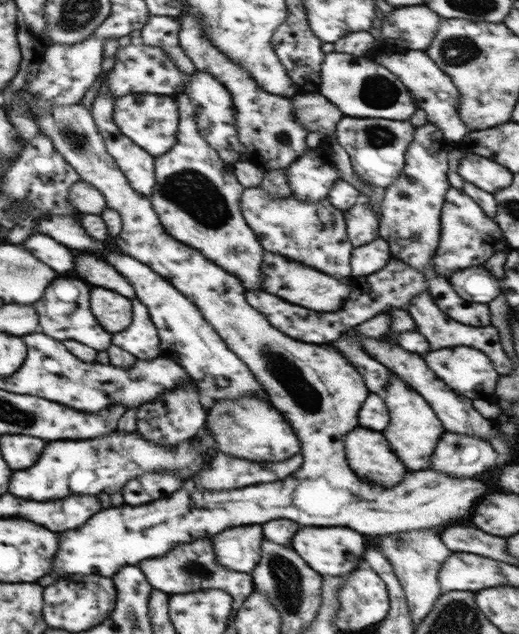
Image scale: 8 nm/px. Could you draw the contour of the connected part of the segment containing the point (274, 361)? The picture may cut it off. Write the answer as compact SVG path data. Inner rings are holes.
M82 103L68 106L59 104L55 108L51 106L51 110L37 111L35 123L39 127L40 134L53 141L55 151L65 157L65 161L75 169L80 179L95 186L105 196L107 207L121 214L123 231L117 237L117 247L123 253L131 255L137 261L148 265L155 273L169 280L201 311L203 318L223 338L230 351L247 365L257 381L265 387L265 392L271 399L270 404L285 415L285 419L289 421L289 425L293 427L293 431L297 433L297 437L301 441L301 455L303 455L301 469L283 481L251 485L245 489L231 489L231 491L199 491L189 481L185 481L179 491L171 493L169 497L157 499L149 505L137 505L137 507L125 505L125 507L117 507L117 509L99 511L85 525L81 525L79 531L63 533L63 559L61 559L61 549L59 549L57 557L55 557L57 561L53 565L55 571L63 571L63 573L79 571L83 575L96 574L111 578L125 565L125 561L127 561L127 565L137 565L139 561L153 559L157 555L163 557L165 553L169 553L169 549L173 549L177 545L193 543L197 539L207 539L207 535L213 537L229 527L267 523L273 519L291 519L291 521L295 521L299 525L307 525L307 527L315 527L315 525L337 527L337 509L339 509L339 525L355 529L357 533L363 533L363 535L391 535L391 533L419 531L419 529L433 529L433 531L441 533L443 529L447 528L447 525L443 525L443 523L467 521L473 513L473 507L481 501L481 497L495 491L495 487L483 477L451 477L447 473L439 473L439 471L431 471L431 469L409 473L405 477L405 481L393 489L371 487L371 485L363 483L361 479L357 479L355 472L349 467L345 449L343 449L345 447L343 439L349 431L359 427L357 413L369 395L369 388L365 385L361 372L352 363L349 363L345 359L345 355L342 355L331 343L315 345L309 342L301 343L272 327L264 313L251 309L247 305L246 290L237 277L227 273L213 261L209 261L197 249L171 237L159 221L157 212L153 210L149 196L143 195L129 186L127 176L117 166L113 156L107 152L105 140L103 140L101 132L97 130L92 113Z

